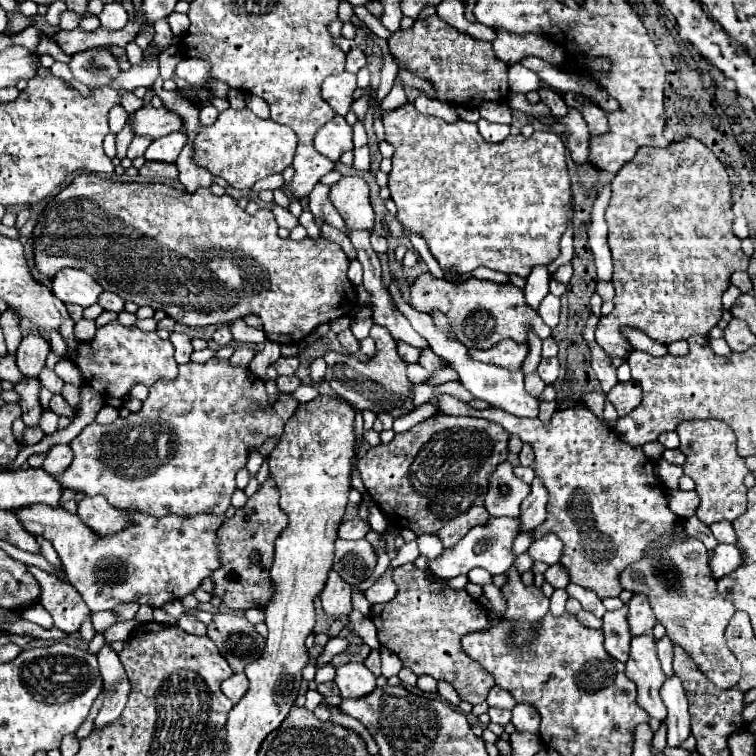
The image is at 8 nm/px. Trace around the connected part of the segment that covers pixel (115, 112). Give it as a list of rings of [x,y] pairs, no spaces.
[[[115,105],[109,111],[109,128],[113,134],[119,133],[125,126],[128,114],[121,105]]]

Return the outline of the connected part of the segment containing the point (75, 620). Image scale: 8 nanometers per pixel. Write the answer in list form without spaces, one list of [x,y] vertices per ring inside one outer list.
[[[29,566],[29,572],[41,586],[41,604],[53,616],[57,628],[67,634],[73,634],[81,628],[81,624],[91,616],[91,610],[79,596],[79,592],[67,584],[59,582],[55,576],[43,572],[37,566]]]

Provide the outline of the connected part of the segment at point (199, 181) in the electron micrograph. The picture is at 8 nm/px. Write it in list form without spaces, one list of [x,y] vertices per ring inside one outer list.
[[[187,142],[183,152],[179,154],[177,168],[179,168],[179,182],[191,194],[199,188],[211,188],[215,184],[209,170],[203,170],[201,166],[195,166],[195,162],[191,162],[191,142]]]

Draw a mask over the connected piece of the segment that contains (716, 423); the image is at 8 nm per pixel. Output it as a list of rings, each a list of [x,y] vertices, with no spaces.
[[[689,420],[677,426],[677,434],[681,438],[679,448],[687,456],[683,470],[689,478],[695,480],[695,492],[701,498],[697,516],[705,524],[721,520],[733,522],[735,518],[739,518],[739,514],[743,514],[747,506],[747,488],[743,484],[743,478],[749,470],[745,466],[745,458],[737,454],[733,430],[721,420]]]

